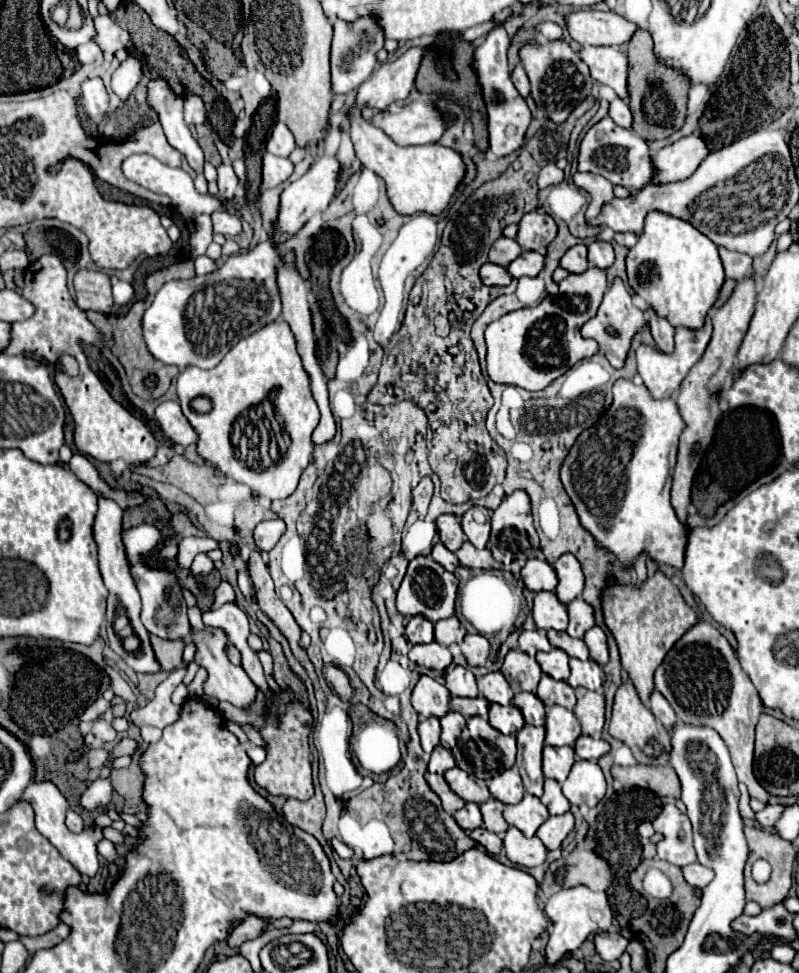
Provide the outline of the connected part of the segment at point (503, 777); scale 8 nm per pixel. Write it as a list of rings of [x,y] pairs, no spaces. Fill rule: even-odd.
[[[516,767],[500,773],[498,777],[494,777],[490,783],[490,793],[494,799],[502,801],[502,803],[518,803],[524,797],[524,787],[522,787],[522,779]]]

